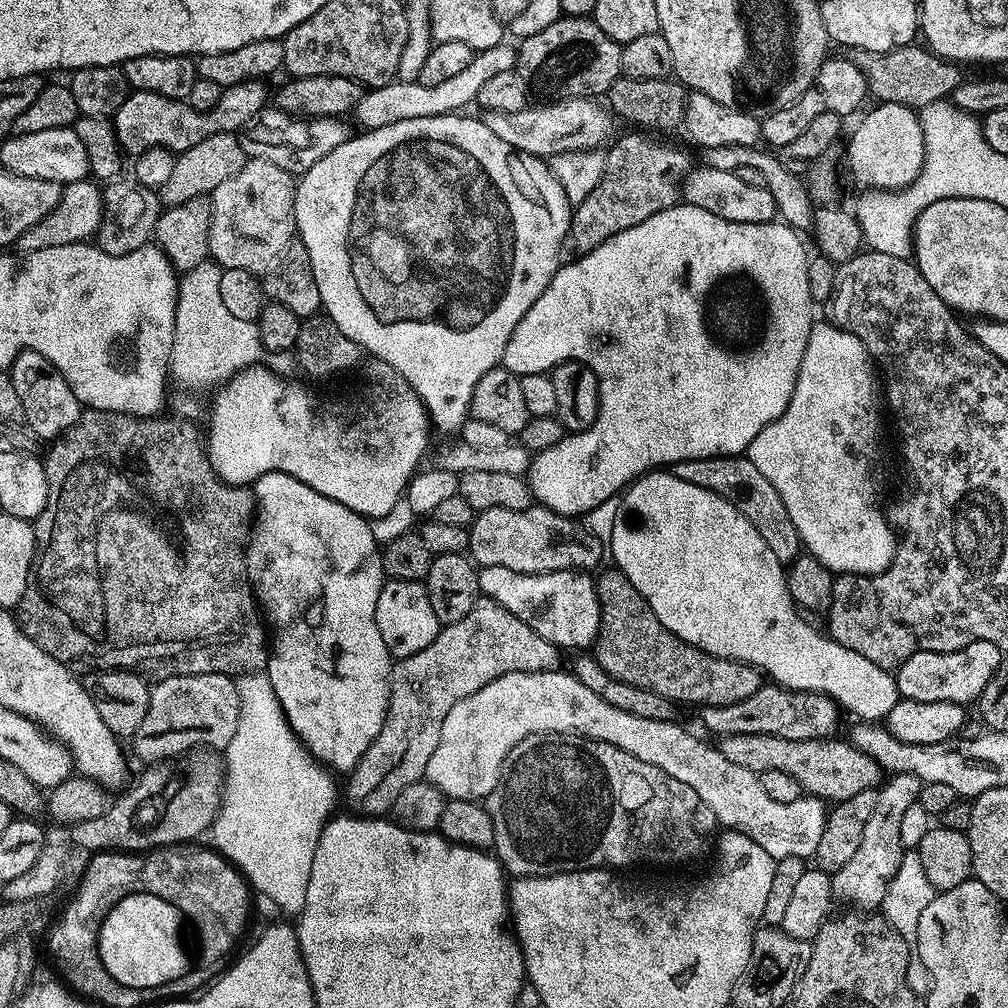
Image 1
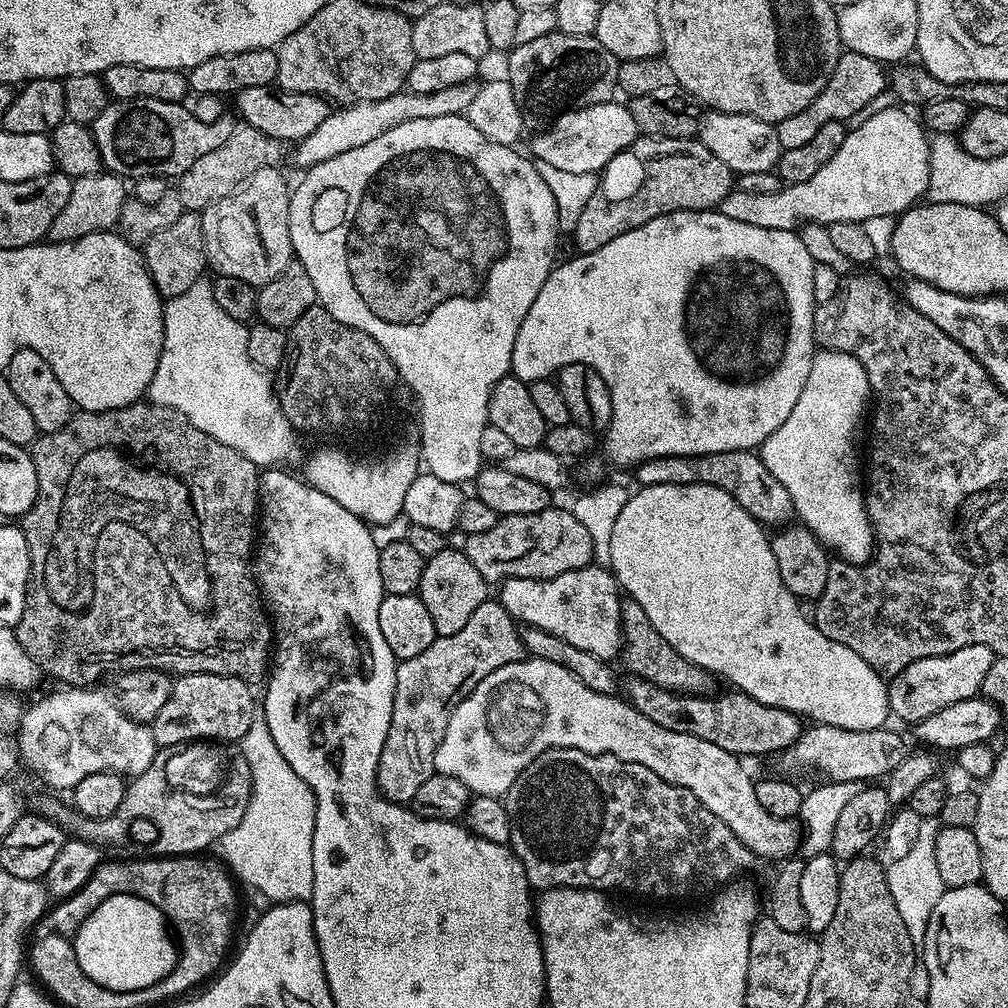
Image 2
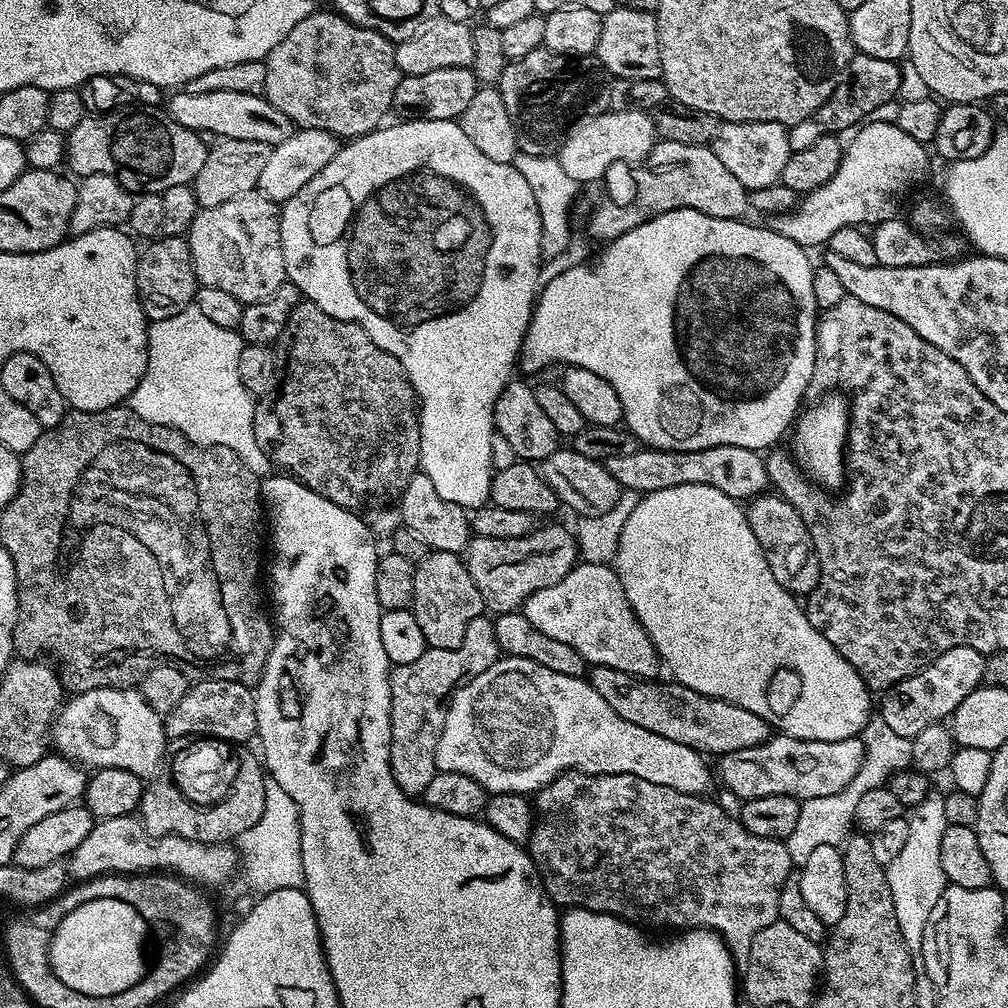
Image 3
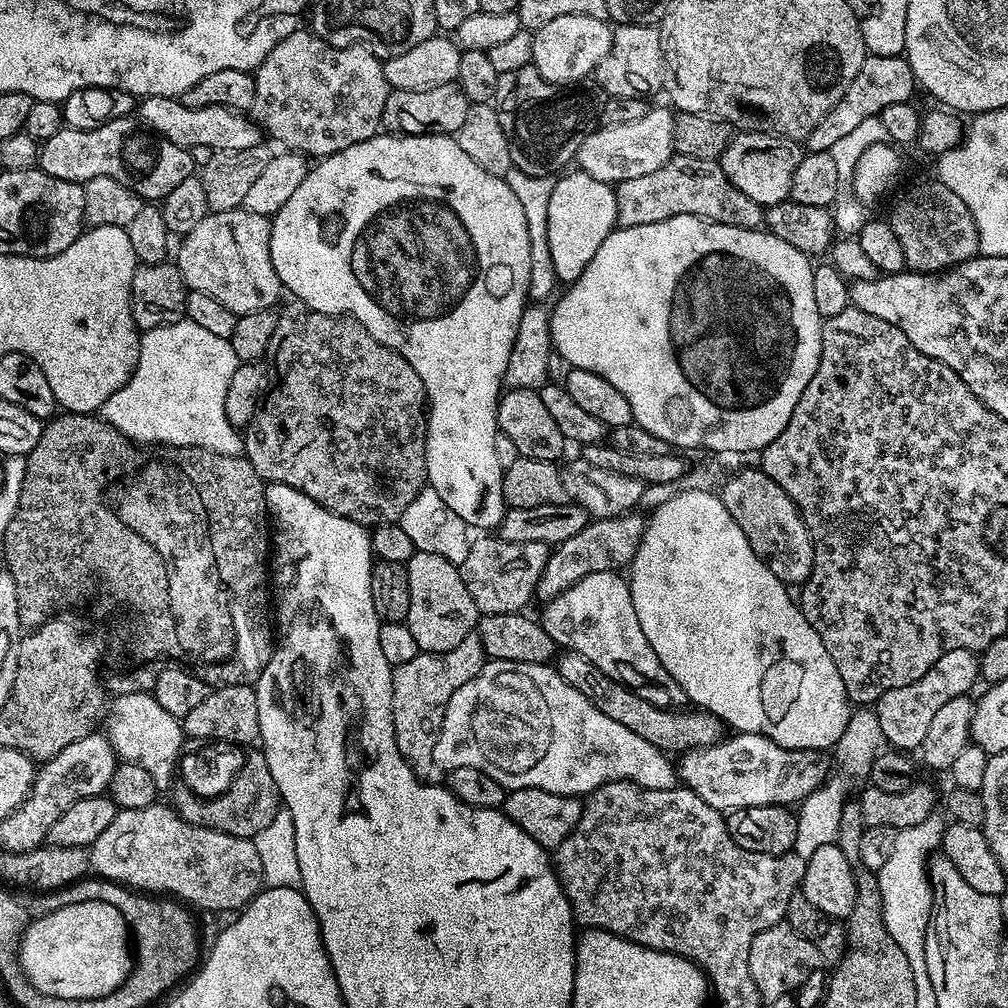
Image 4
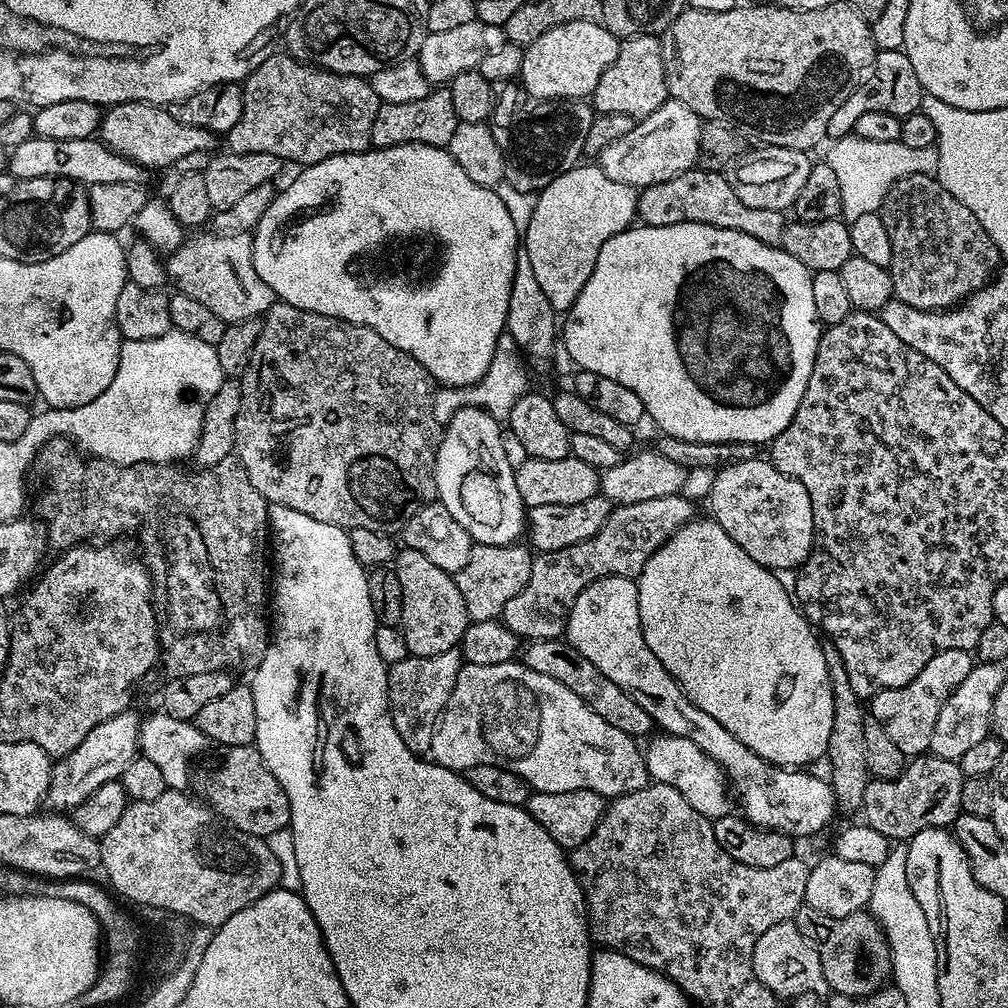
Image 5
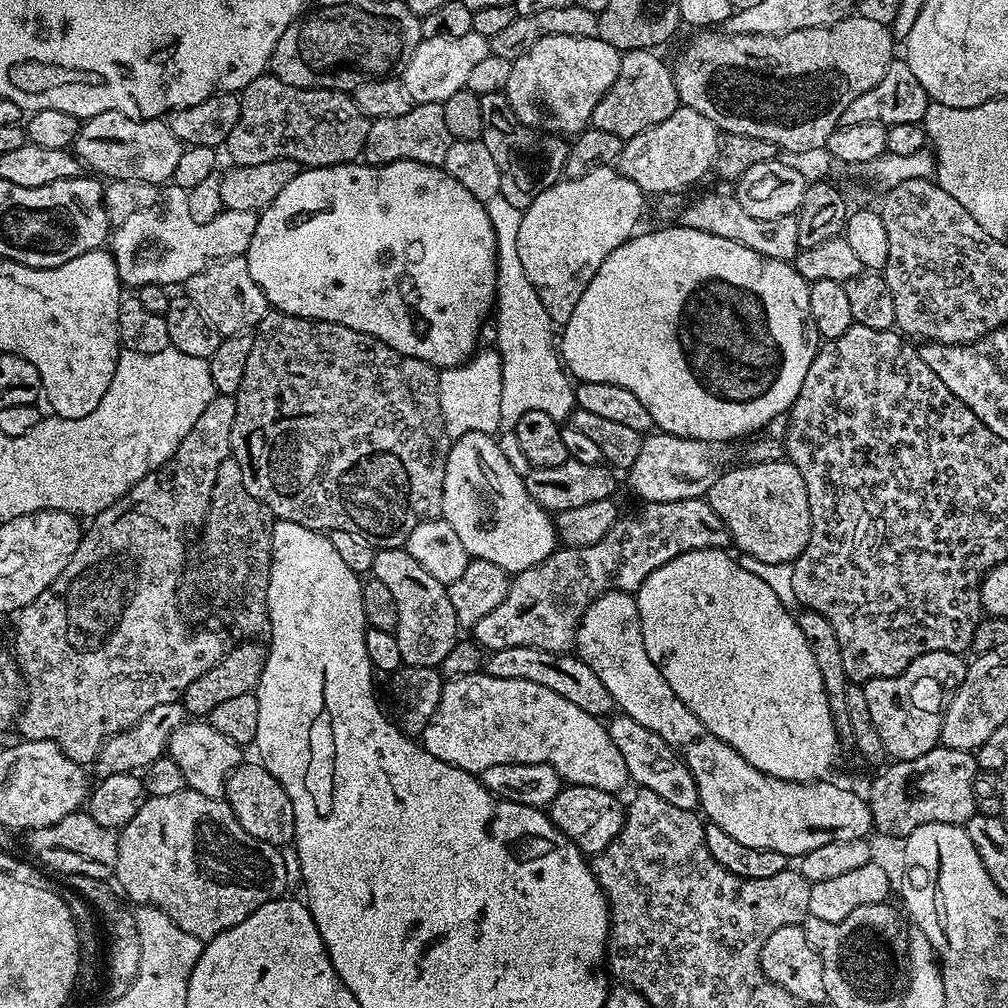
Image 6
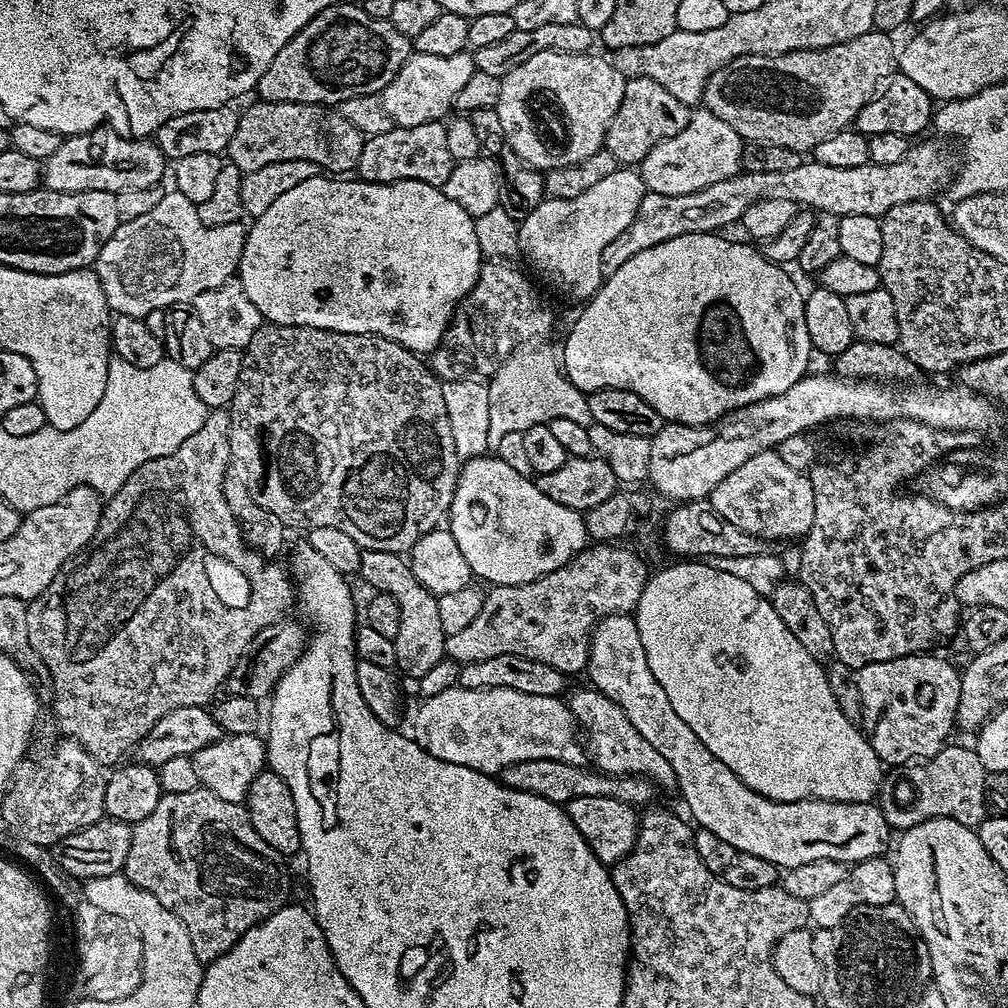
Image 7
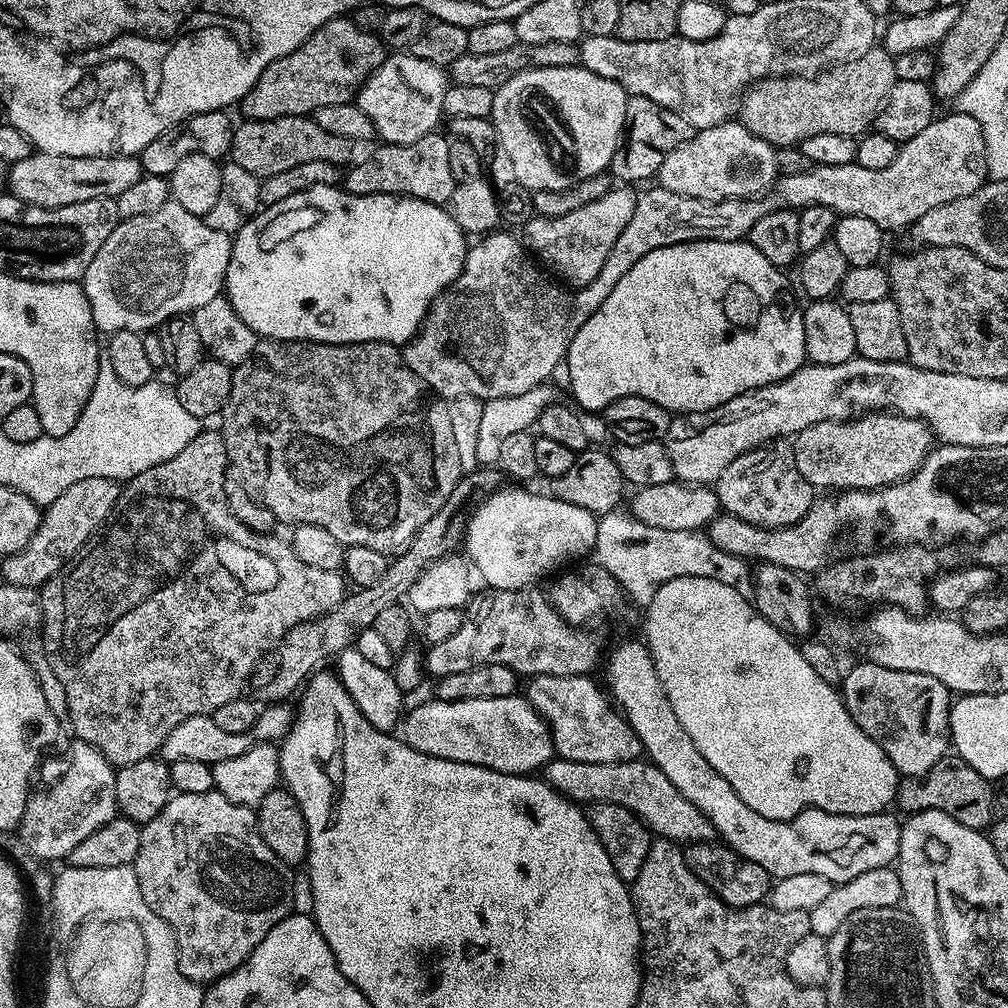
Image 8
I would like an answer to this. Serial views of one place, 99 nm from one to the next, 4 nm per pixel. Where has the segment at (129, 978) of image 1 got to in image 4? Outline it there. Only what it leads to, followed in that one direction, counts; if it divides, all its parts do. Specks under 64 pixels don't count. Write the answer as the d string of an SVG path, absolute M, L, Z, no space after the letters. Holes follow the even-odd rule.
M76 904L64 912L35 917L21 938L19 960L45 994L101 996L120 984L124 971L130 971L133 949L124 952L127 947L124 924L108 904Z

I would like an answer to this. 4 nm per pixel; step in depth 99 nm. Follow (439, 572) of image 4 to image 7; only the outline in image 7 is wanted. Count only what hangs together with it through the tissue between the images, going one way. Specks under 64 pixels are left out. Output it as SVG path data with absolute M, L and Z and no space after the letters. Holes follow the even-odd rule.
M364 550L360 553L360 571L359 579L364 579L366 583L376 592L385 592L394 598L394 602L398 602L398 610L402 610L402 626L398 626L398 634L396 635L396 668L406 675L413 678L422 677L429 673L431 669L440 660L445 659L444 641L446 639L442 630L442 617L438 614L438 598L430 590L426 590L426 586L422 586L422 582L418 582L418 578L414 578L414 570L411 563L399 552L387 552L386 550Z

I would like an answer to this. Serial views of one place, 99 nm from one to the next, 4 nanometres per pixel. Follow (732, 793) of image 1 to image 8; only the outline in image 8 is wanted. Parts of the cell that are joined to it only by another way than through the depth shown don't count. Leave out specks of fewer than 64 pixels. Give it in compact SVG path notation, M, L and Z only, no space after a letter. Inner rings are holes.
M520 694L502 698L468 698L462 702L442 702L434 698L426 702L426 706L418 706L418 710L406 713L402 720L402 739L414 750L434 758L486 766L515 776L543 769L554 756L548 723Z

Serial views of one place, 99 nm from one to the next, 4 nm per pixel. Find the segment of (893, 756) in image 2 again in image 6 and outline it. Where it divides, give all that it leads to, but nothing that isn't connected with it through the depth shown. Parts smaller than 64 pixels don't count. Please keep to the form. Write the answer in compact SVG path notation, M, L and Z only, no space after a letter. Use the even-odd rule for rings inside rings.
M623 714L613 715L607 721L606 727L614 746L618 746L618 751L626 761L628 779L633 785L640 784L636 786L645 792L658 794L658 798L666 798L666 802L671 802L673 806L678 806L682 810L693 810L699 805L698 790L694 786L690 770L677 756L676 751L665 740L658 738L658 734L654 734L654 730L638 726L634 718Z

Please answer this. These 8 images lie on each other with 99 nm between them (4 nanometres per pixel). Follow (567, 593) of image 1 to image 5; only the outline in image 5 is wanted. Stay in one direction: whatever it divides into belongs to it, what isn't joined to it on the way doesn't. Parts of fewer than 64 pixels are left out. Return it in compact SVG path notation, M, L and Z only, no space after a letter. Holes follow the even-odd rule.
M607 576L590 582L590 586L586 586L582 594L578 594L570 610L566 639L574 646L574 650L578 650L578 654L582 654L582 658L594 662L594 666L598 666L598 670L602 670L602 674L606 674L610 682L622 686L622 690L626 690L626 694L630 694L630 698L634 698L634 702L638 702L638 706L642 706L642 710L650 714L653 725L661 733L688 738L690 742L697 744L711 760L715 760L734 785L735 795L736 792L740 795L740 804L744 807L743 815L751 824L799 838L799 836L812 836L815 832L822 831L831 822L832 815L837 815L838 809L832 793L832 785L825 777L823 780L820 776L811 776L808 773L811 771L808 770L793 770L788 766L769 764L762 757L755 756L745 744L738 742L738 738L734 738L730 730L726 730L714 718L710 718L706 710L698 710L698 706L690 702L690 698L680 689L678 682L666 670L666 666L662 666L662 662L654 658L650 646L646 646L646 638L642 634L642 622L638 614L638 590L633 577Z

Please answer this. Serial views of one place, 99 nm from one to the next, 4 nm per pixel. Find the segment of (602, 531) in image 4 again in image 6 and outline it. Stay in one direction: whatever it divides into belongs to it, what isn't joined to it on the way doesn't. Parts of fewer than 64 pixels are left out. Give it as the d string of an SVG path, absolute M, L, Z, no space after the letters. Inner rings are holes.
M707 499L679 500L678 502L645 503L640 516L621 515L606 530L603 538L598 538L594 546L578 546L577 548L557 547L542 562L530 566L526 570L515 573L511 577L506 598L486 614L486 618L478 618L478 622L470 629L471 635L480 647L488 652L506 650L510 646L534 646L538 650L551 652L572 652L576 647L576 631L582 622L582 614L595 600L607 592L631 592L658 570L658 566L666 566L678 554L686 554L690 550L703 548L727 549L730 537L722 518L714 514Z

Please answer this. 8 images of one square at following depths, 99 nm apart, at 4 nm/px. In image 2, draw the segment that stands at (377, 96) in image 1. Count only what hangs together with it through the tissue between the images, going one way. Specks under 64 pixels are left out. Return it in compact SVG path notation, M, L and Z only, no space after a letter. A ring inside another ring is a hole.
M475 83L449 86L446 90L436 90L434 94L401 90L378 102L337 107L329 111L326 122L322 122L318 130L314 130L314 134L302 138L293 147L296 149L292 152L292 160L300 170L307 170L330 158L338 158L338 154L346 154L346 150L355 150L357 146L366 146L366 142L374 142L374 138L386 134L386 130L394 130L394 126L402 126L402 122L415 122L417 118L446 118L467 113L470 102L474 102L476 90Z

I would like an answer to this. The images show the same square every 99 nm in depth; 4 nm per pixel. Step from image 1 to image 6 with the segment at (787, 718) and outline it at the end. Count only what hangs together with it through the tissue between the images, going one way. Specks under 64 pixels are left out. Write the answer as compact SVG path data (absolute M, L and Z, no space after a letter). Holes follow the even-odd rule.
M510 646L506 650L488 652L482 668L494 678L522 678L526 682L538 682L538 686L546 686L546 690L562 694L566 702L574 702L578 710L586 710L586 714L591 716L607 717L614 708L606 686L602 686L602 678L598 678L598 674L594 674L594 670L590 670L590 666L586 666L586 662L582 662L572 652L538 650L534 646Z

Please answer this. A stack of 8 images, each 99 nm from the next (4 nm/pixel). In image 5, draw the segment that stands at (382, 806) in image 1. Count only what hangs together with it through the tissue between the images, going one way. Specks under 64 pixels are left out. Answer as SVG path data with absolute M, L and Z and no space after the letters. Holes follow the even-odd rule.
M456 648L446 654L433 656L409 655L402 662L391 665L388 670L388 709L398 730L398 738L406 742L410 751L428 754L432 751L432 735L462 667L461 653Z

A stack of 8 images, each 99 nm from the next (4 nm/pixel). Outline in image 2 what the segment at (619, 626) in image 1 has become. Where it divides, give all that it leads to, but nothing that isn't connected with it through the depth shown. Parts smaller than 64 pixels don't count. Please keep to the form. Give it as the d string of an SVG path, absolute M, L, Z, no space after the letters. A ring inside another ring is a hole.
M625 599L620 605L620 617L624 631L622 661L631 675L646 678L646 682L654 682L654 686L662 686L671 692L685 692L691 696L710 696L717 691L717 677L678 655L674 646L670 646L670 642L666 642L666 638L662 638L654 626L650 626L650 618L646 618L638 602Z

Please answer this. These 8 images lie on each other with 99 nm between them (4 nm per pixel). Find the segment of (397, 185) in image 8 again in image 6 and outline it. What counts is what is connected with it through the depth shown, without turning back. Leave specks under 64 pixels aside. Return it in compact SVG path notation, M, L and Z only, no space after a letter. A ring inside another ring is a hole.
M413 104L410 110L406 110L406 114L398 114L398 118L382 118L369 123L362 160L366 164L413 160L440 166L443 165L452 142L450 130L446 130L443 104Z

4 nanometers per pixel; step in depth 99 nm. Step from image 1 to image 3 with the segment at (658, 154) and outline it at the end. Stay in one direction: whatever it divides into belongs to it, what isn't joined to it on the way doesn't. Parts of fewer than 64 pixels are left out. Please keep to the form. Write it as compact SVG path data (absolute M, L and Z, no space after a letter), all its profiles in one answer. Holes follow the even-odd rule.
M682 144L678 152L680 164L672 164L669 168L644 168L648 166L626 162L610 165L602 181L605 200L593 210L588 220L589 234L599 242L617 240L622 234L642 226L642 222L650 222L650 218L658 218L658 214L679 208L698 210L710 214L710 218L727 220L739 220L749 215L749 189L744 188L722 162L718 162L711 147Z

